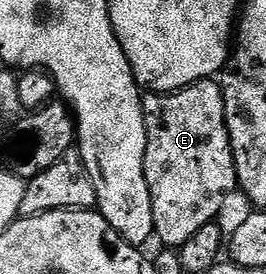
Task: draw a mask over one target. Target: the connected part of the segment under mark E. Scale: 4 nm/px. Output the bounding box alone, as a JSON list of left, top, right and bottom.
[141,79,238,247]

